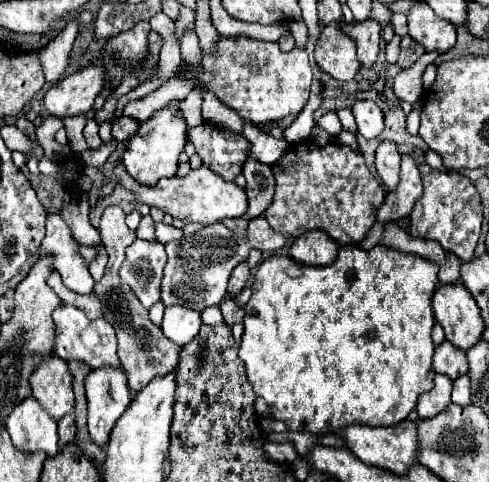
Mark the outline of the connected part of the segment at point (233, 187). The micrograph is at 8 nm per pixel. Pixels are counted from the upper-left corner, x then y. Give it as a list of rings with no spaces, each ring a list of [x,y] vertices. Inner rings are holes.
[[[118,162],[116,168],[116,178],[122,182],[124,188],[128,188],[130,192],[136,192],[138,198],[148,204],[150,208],[160,208],[166,214],[172,214],[174,218],[180,218],[184,222],[202,222],[202,224],[214,224],[220,222],[224,218],[238,218],[246,212],[248,208],[248,200],[246,200],[246,192],[236,184],[236,182],[226,182],[224,178],[218,178],[218,174],[214,174],[210,168],[200,166],[196,170],[190,170],[188,176],[180,178],[164,178],[158,182],[156,188],[146,188],[140,186],[126,170],[124,166]]]

